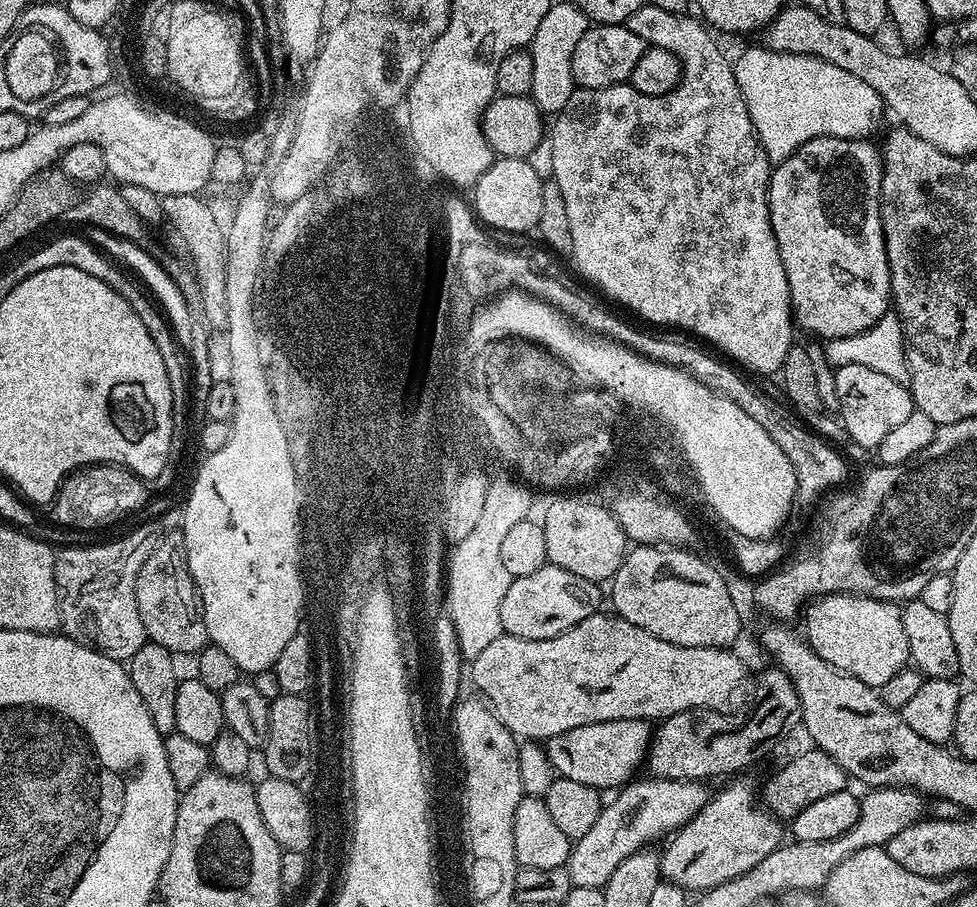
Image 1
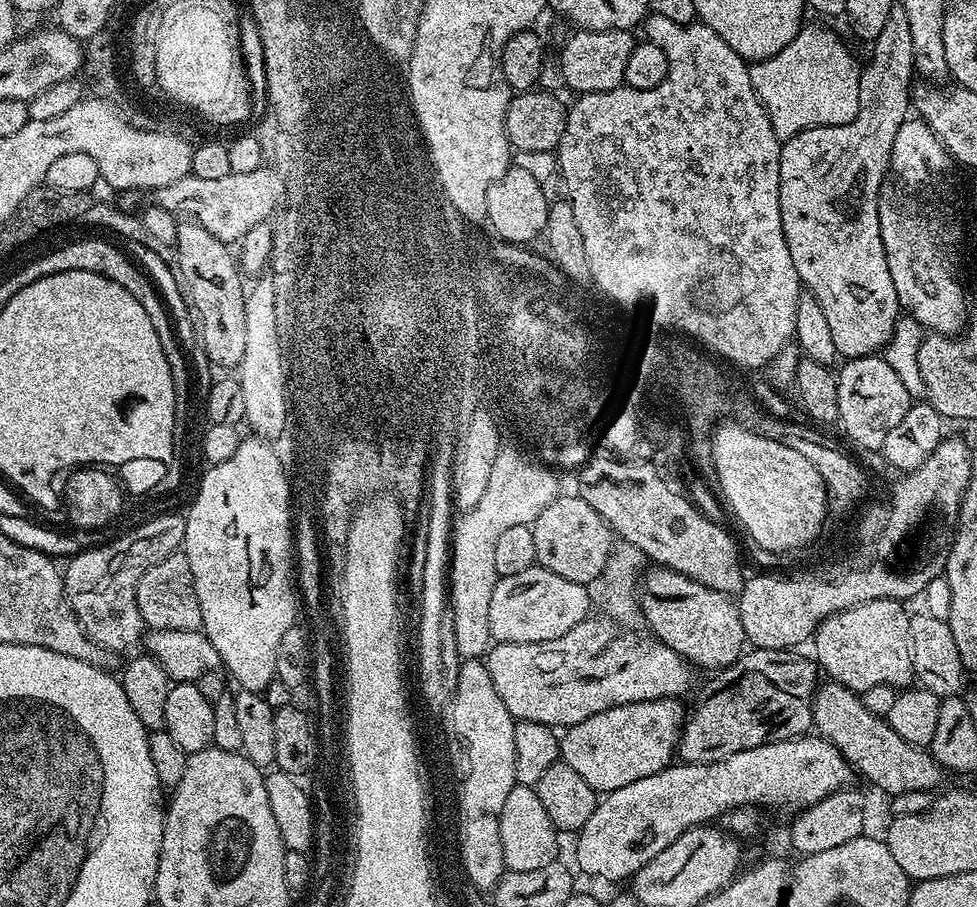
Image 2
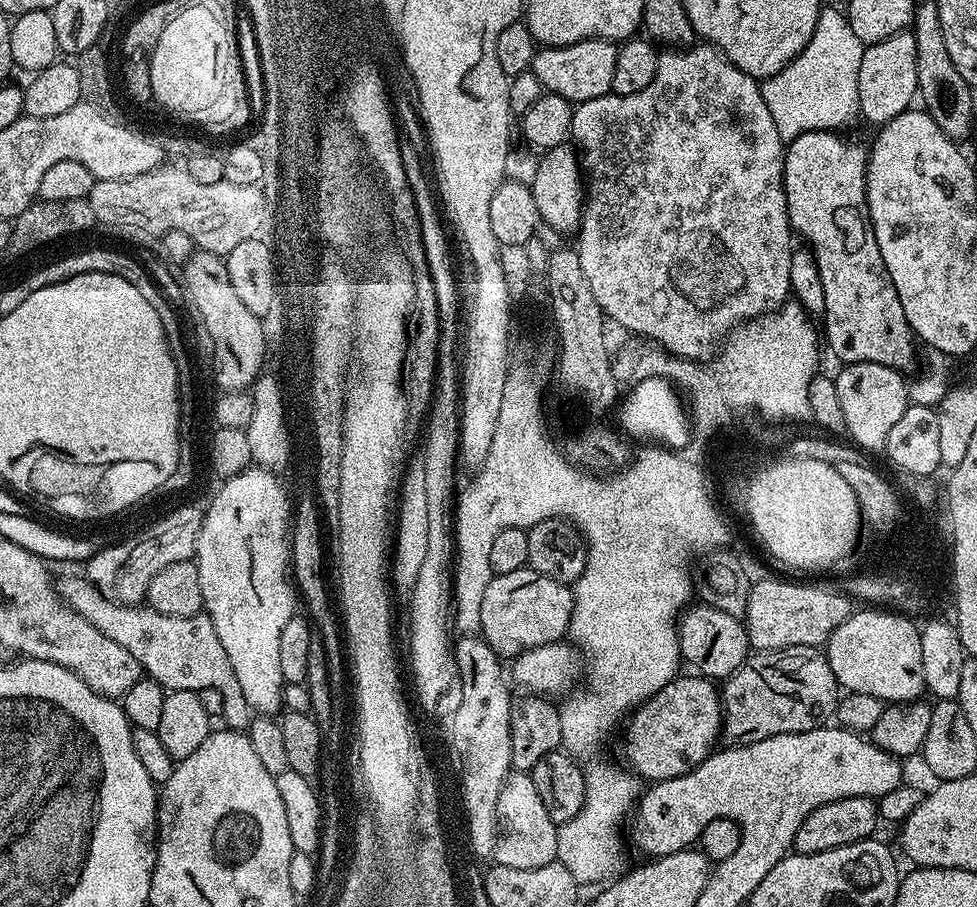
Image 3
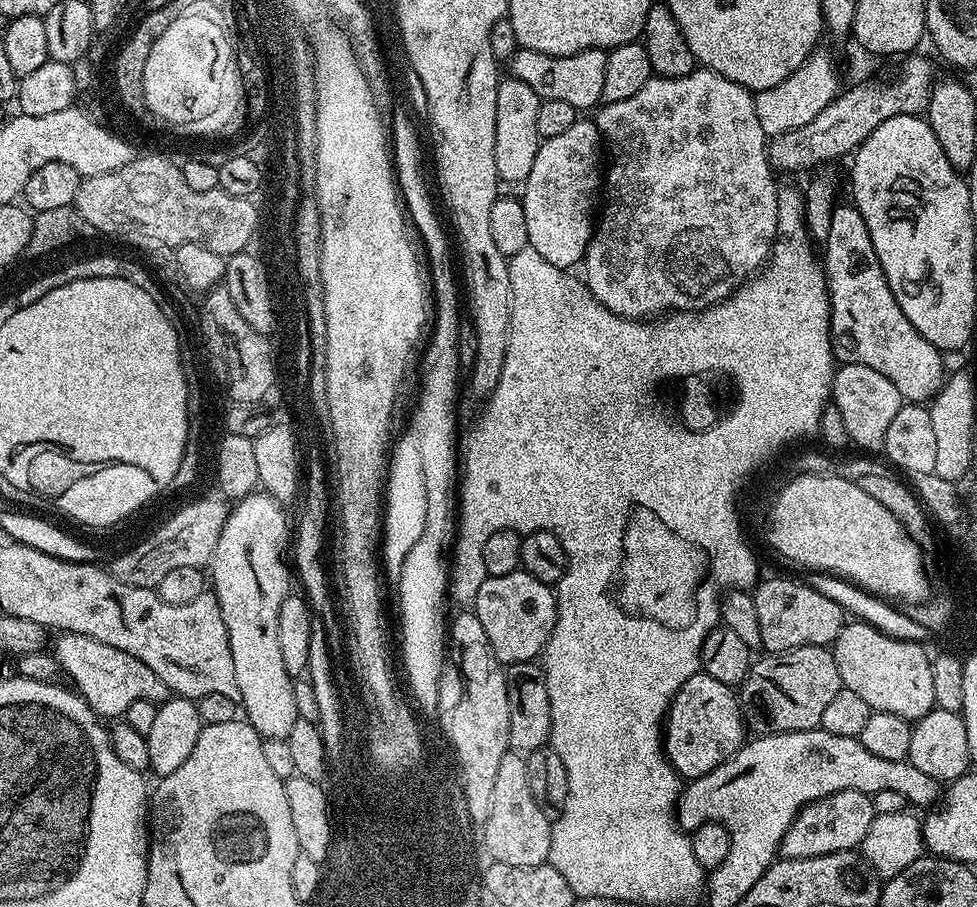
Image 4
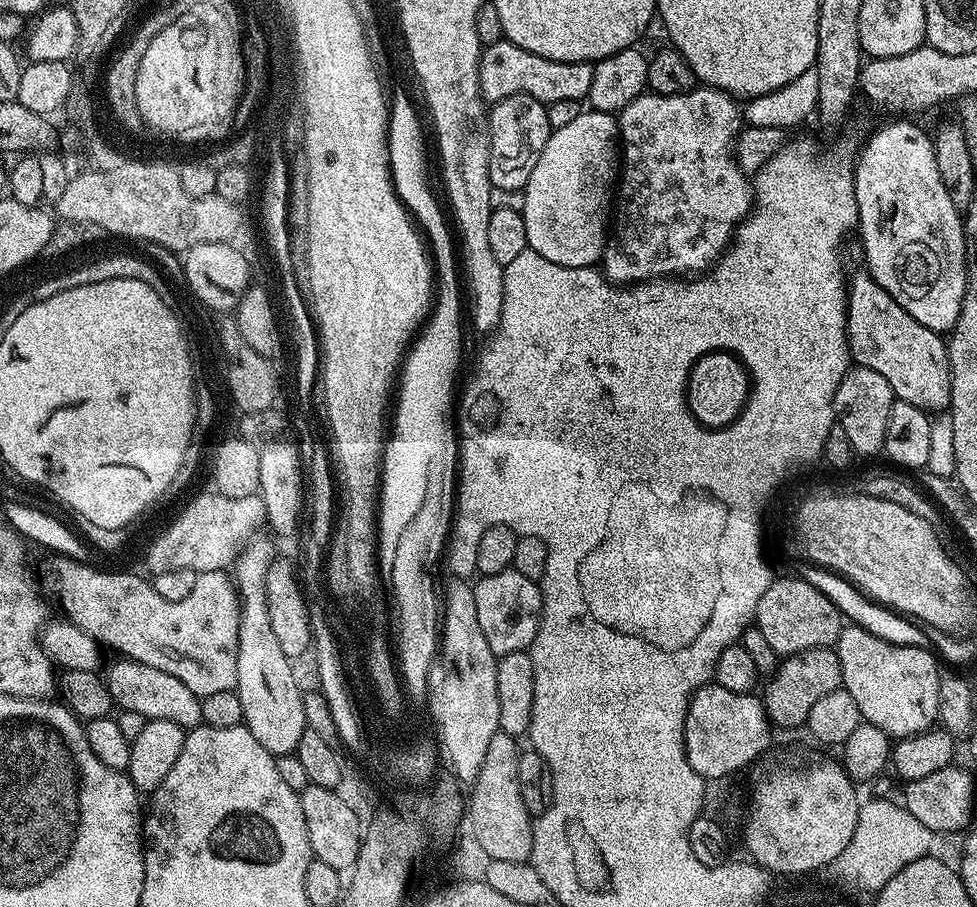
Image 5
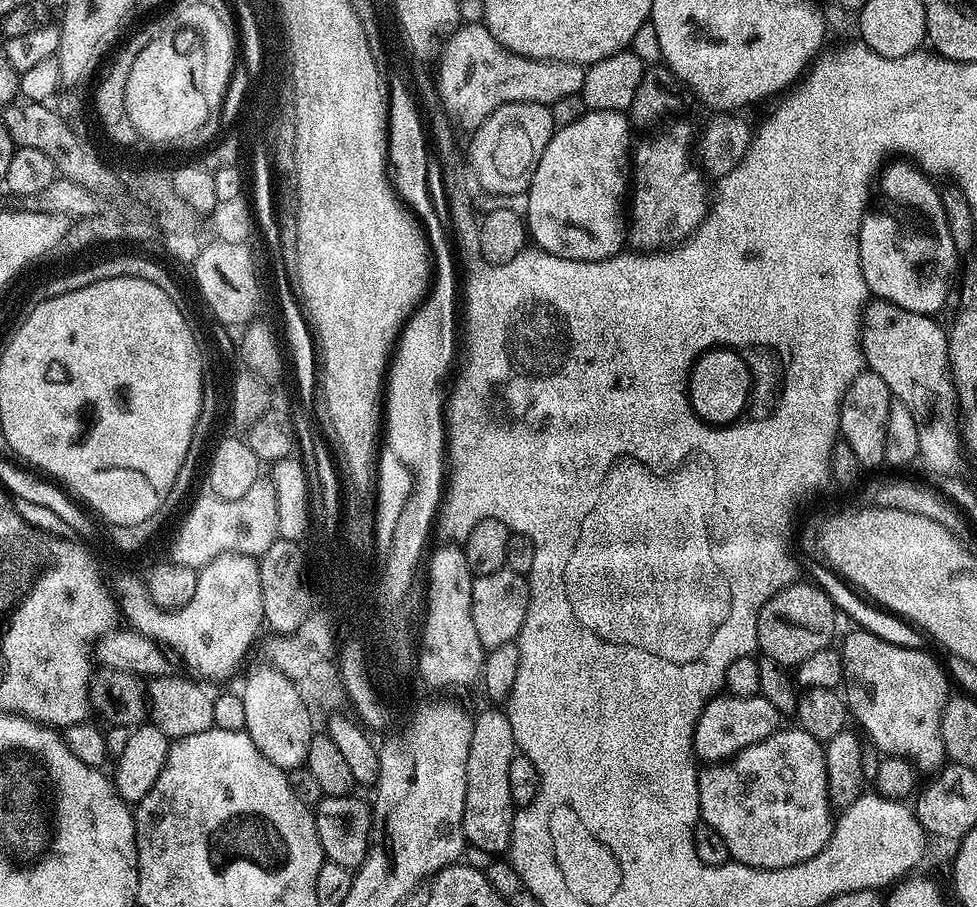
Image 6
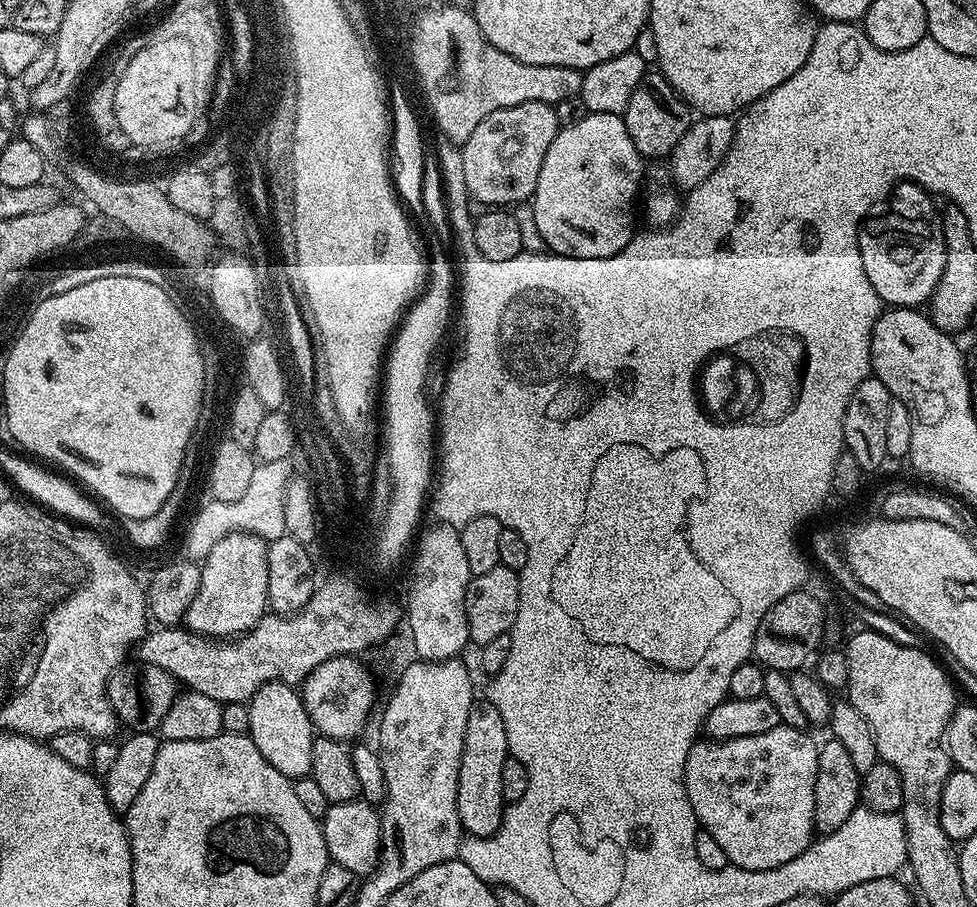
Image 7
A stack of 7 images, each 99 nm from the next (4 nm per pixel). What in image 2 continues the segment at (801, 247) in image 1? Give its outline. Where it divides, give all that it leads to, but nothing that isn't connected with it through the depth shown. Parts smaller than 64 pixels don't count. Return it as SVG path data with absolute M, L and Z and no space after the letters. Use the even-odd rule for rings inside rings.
M899 2L893 3L890 10L890 18L886 18L886 26L882 26L882 34L878 34L876 40L871 41L872 57L868 60L868 65L865 63L860 69L860 81L858 82L858 114L848 124L842 126L817 126L808 128L804 132L798 133L796 136L791 136L788 140L783 141L780 146L780 189L778 190L778 206L782 210L782 234L786 234L786 246L790 246L790 258L794 262L794 270L798 272L798 278L801 285L806 289L806 292L817 299L819 306L822 306L822 311L826 314L826 323L830 326L831 337L834 338L834 346L837 353L844 358L855 358L858 356L874 356L881 350L884 350L888 343L892 340L892 335L895 332L896 320L902 315L902 309L898 302L898 294L894 290L894 278L890 278L890 266L886 262L886 250L882 246L882 230L880 229L880 205L882 203L882 195L880 196L880 183L884 180L884 175L887 177L890 172L892 162L892 151L894 150L894 138L898 138L898 130L904 124L905 120L910 116L910 93L914 87L914 46L911 45L910 26L907 25L906 10L902 10Z

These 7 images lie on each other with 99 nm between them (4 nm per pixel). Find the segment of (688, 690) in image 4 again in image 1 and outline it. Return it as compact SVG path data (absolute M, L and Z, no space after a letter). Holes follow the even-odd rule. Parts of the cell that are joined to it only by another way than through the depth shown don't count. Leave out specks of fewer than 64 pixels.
M615 720L577 726L575 730L566 730L566 734L547 740L548 758L557 777L565 776L570 782L582 782L582 786L597 790L616 790L629 783L639 773L636 772L639 768L641 771L653 731L653 725L646 720Z

